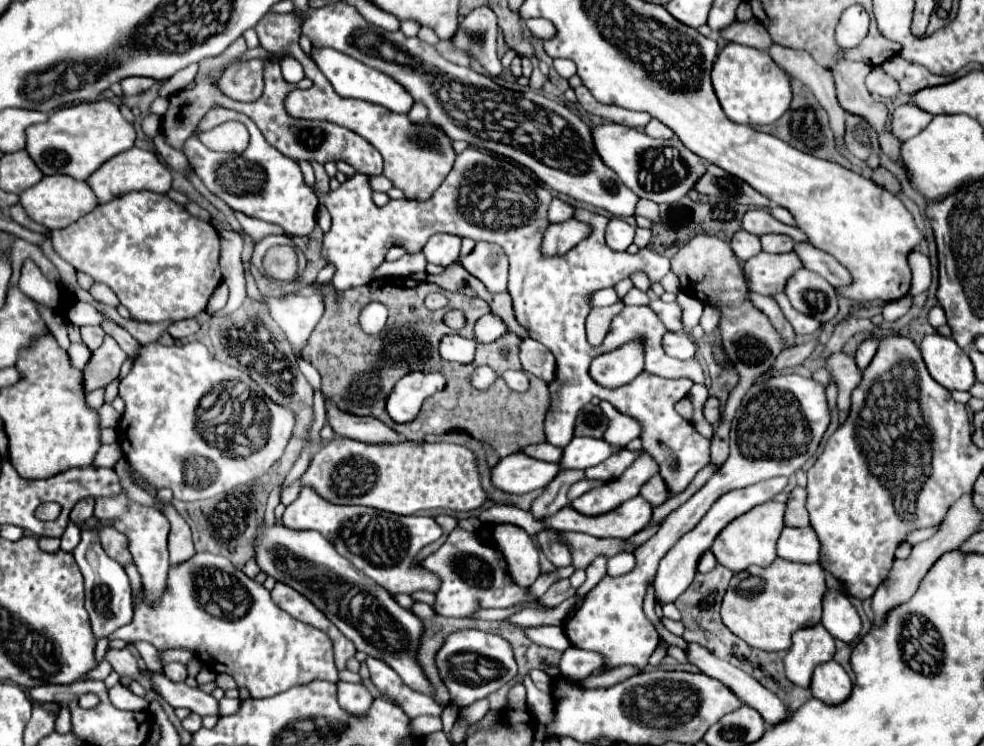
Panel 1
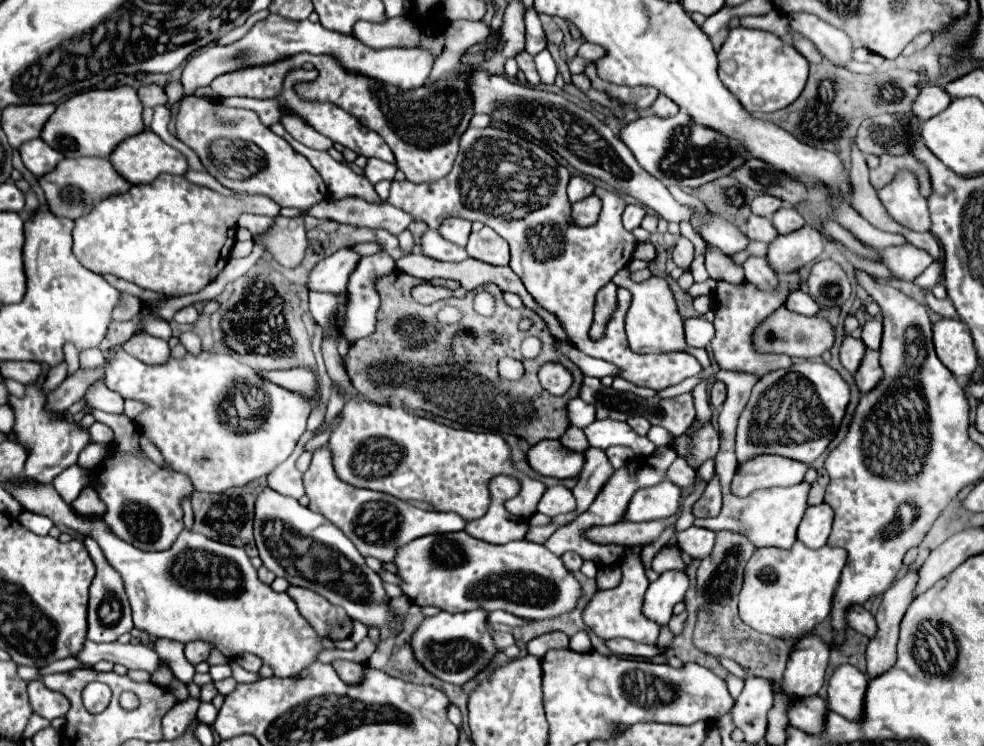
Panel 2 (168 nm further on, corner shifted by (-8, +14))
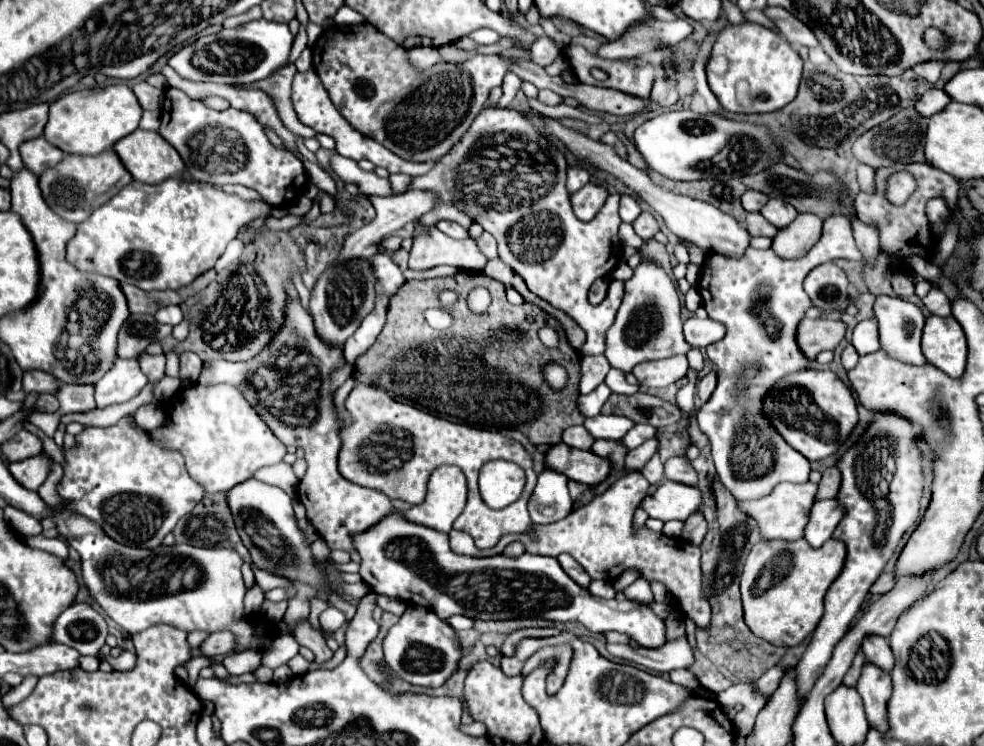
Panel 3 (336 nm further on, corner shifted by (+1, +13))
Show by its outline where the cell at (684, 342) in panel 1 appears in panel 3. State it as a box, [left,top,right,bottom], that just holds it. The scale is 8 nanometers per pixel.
[683,317,725,349]

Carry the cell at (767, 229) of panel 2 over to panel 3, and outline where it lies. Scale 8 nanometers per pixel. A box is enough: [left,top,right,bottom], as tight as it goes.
[745,213,777,239]

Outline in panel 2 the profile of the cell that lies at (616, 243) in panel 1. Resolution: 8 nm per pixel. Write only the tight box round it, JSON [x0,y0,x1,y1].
[622,204,646,230]

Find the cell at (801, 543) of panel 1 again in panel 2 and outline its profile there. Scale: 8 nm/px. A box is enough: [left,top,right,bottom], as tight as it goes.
[798,504,834,548]

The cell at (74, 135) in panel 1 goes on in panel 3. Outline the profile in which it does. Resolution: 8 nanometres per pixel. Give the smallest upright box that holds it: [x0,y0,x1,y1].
[43,85,141,155]

